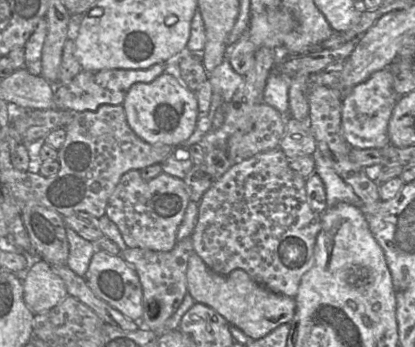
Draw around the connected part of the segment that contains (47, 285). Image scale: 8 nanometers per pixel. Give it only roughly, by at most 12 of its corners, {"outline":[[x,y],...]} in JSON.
{"outline":[[43,260],[22,285],[35,315],[69,296],[64,281]]}

